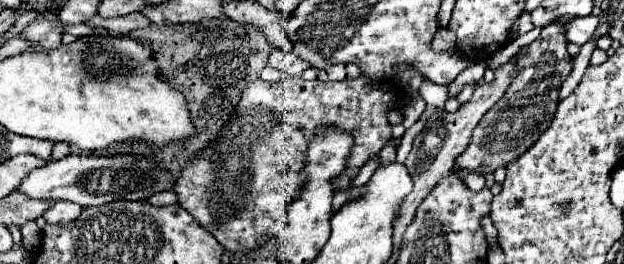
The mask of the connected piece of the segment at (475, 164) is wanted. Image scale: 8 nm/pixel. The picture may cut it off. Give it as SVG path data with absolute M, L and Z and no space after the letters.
M553 21L541 29L541 35L519 49L515 61L519 65L505 95L491 107L475 127L467 149L455 159L455 165L467 171L493 173L501 165L509 165L535 141L535 137L549 125L557 109L557 93L571 71L571 55L567 53L567 21Z

